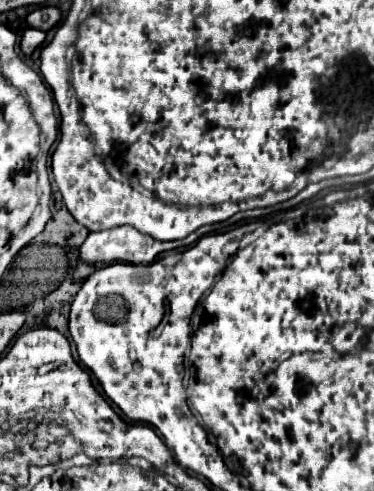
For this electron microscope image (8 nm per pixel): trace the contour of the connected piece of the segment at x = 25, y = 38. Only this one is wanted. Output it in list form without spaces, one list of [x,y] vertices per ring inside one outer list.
[[[26,29],[24,35],[22,35],[22,41],[20,41],[20,49],[24,55],[32,55],[34,49],[38,49],[46,39],[46,33],[44,31],[38,31],[38,29]]]

